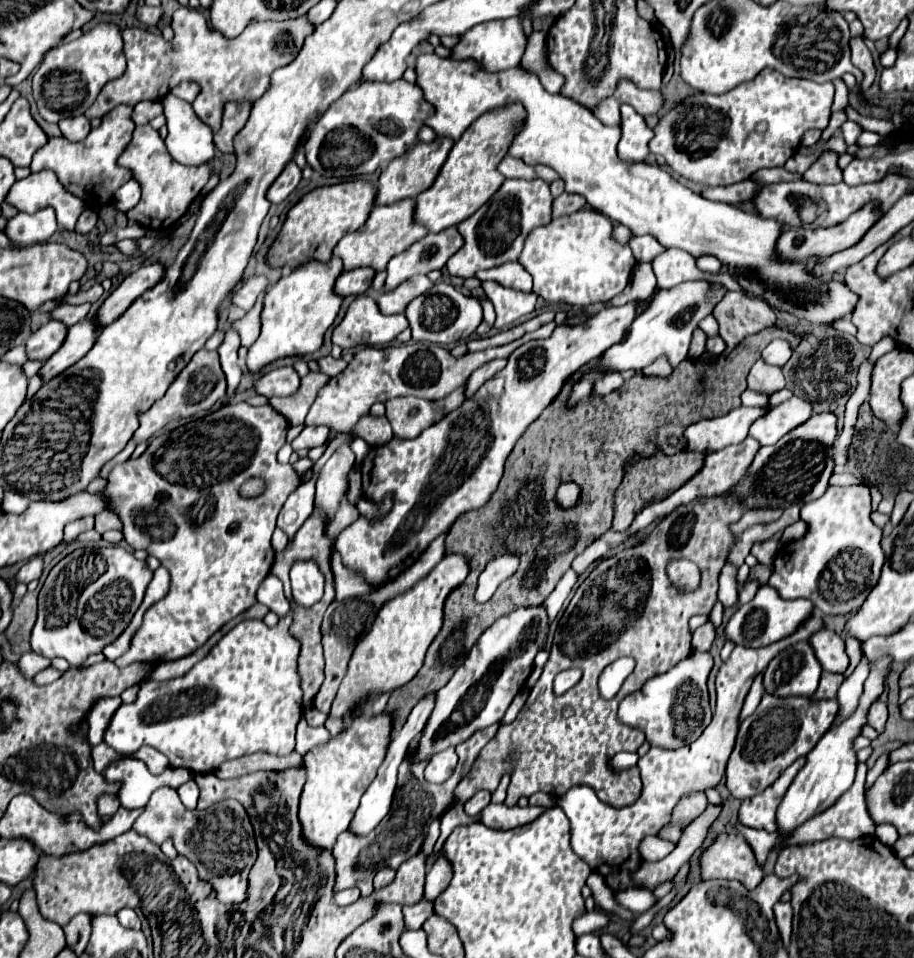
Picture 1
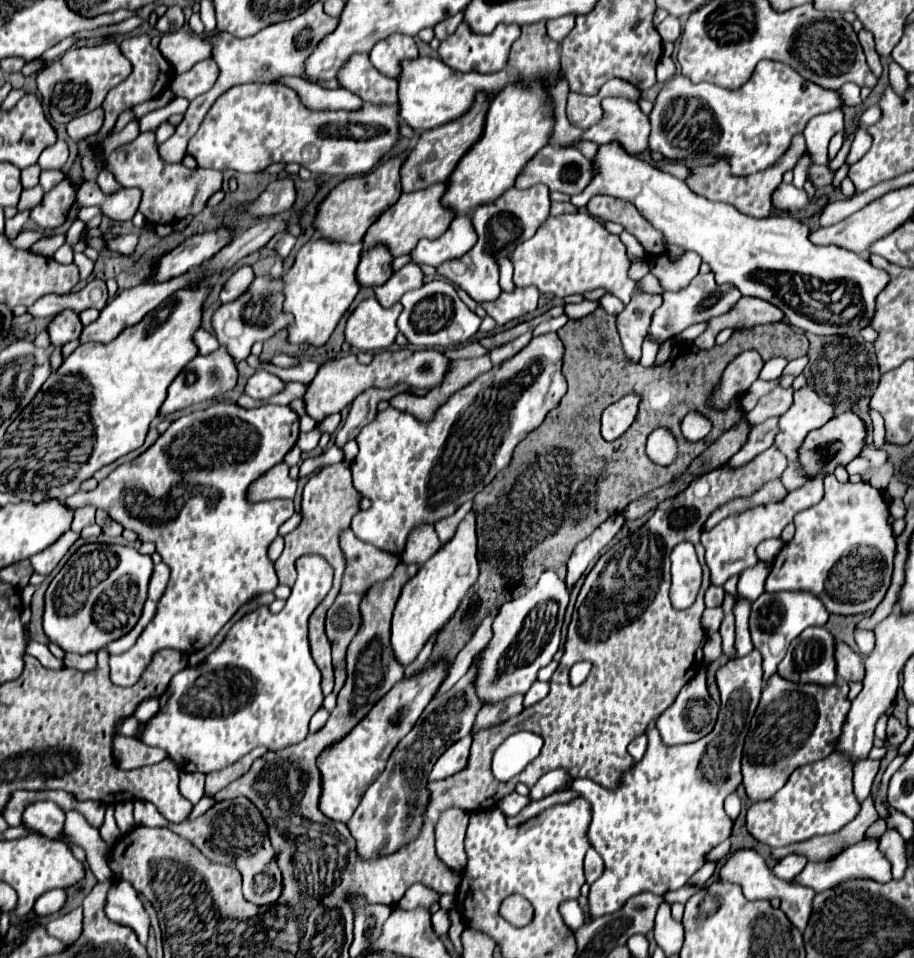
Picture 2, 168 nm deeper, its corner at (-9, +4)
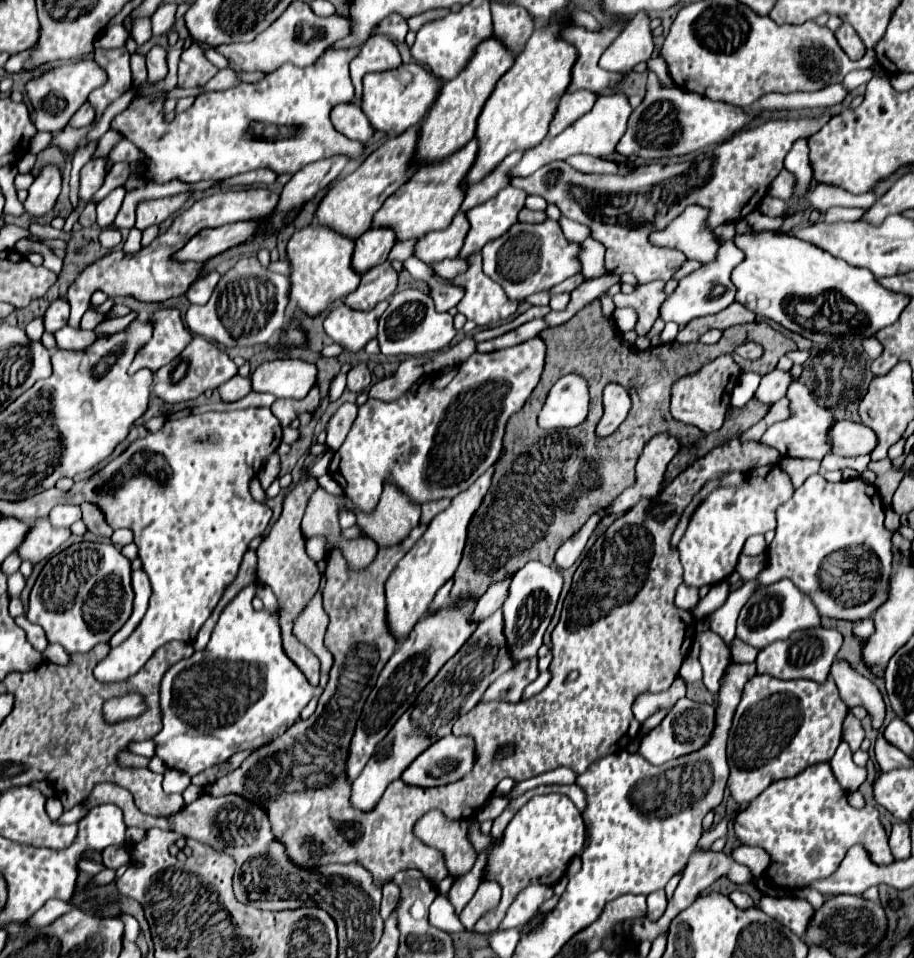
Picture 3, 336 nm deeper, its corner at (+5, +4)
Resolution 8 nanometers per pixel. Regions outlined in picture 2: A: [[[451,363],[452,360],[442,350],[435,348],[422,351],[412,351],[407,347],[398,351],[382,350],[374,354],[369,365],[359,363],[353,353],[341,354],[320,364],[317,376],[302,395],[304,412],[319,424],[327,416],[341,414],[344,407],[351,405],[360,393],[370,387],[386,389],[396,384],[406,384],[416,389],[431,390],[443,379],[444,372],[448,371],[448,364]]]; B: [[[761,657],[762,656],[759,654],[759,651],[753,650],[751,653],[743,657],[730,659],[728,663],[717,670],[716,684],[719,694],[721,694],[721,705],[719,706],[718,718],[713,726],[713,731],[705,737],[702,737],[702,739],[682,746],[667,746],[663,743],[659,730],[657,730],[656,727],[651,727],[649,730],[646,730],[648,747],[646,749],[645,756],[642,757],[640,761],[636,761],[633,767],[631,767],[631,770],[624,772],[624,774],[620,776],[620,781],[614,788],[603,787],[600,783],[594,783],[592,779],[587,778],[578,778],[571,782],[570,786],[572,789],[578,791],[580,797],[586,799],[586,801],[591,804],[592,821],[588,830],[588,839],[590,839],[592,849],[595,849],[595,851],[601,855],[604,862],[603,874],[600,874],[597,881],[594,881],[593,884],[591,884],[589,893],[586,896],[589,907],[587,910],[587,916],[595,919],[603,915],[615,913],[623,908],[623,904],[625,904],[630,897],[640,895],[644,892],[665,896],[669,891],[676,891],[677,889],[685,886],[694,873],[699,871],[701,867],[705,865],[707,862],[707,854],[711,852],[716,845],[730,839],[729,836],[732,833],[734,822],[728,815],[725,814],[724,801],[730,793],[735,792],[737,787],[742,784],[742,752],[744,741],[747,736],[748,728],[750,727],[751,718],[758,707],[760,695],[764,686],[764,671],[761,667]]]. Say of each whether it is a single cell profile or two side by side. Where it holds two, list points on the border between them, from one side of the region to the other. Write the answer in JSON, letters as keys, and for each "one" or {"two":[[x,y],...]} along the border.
{"A":"one","B":"one"}

